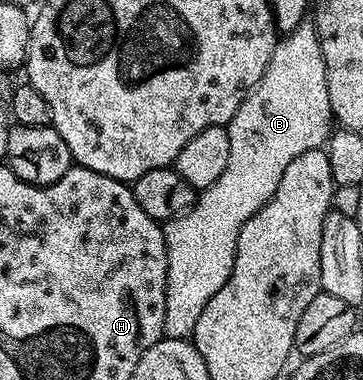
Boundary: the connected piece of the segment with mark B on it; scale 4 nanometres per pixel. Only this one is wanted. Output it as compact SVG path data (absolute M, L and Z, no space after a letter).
M310 19L304 20L291 32L286 33L276 43L273 58L269 58L269 66L257 82L257 86L241 102L237 114L230 124L226 125L229 134L229 166L225 166L225 174L213 182L213 186L202 189L196 195L195 205L184 216L166 221L163 237L167 243L167 289L165 290L165 326L163 335L168 340L185 340L185 320L197 320L189 314L201 314L205 310L203 296L213 298L225 282L229 282L229 274L233 270L237 238L241 234L241 226L273 198L273 190L277 190L277 182L281 182L281 174L285 174L285 166L293 162L301 154L314 148L323 148L327 137L333 131L333 117L329 106L329 86L325 74L325 58L321 54L321 42L317 38L317 30Z

